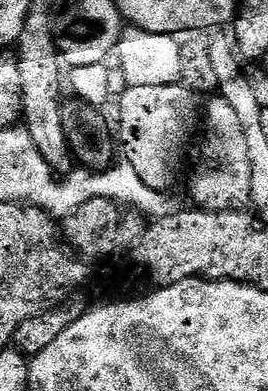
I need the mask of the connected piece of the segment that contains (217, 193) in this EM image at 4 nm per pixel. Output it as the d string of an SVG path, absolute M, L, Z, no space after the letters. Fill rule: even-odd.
M221 96L211 97L210 104L204 108L207 124L211 126L208 138L211 146L202 154L202 167L192 178L190 192L192 202L205 211L228 212L243 209L249 202L252 186L252 166L248 156L248 145L239 120L230 104Z

